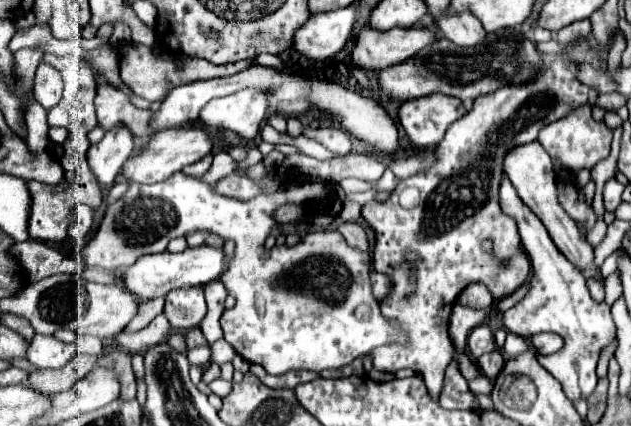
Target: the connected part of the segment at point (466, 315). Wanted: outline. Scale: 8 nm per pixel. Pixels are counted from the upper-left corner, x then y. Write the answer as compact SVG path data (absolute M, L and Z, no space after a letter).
M459 303L453 307L453 313L451 313L451 319L449 319L449 335L453 339L453 345L455 345L455 353L461 355L465 353L465 343L467 343L467 335L469 331L479 325L485 315L489 313L489 309L483 309L483 311L475 311L475 309L467 309L467 307L461 307Z

